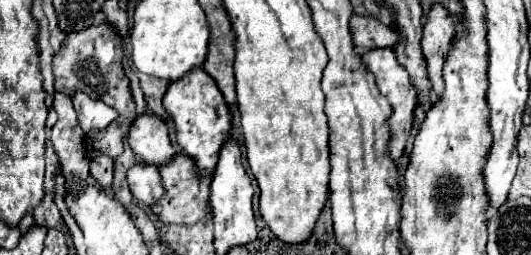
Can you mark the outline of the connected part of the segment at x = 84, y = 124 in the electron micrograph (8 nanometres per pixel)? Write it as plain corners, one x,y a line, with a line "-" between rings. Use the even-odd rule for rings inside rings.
76,91
72,95
72,103
74,103
74,109
78,113
78,123
86,133
96,131
96,129
104,129
118,115
112,107
108,107
102,101
90,99
84,91

